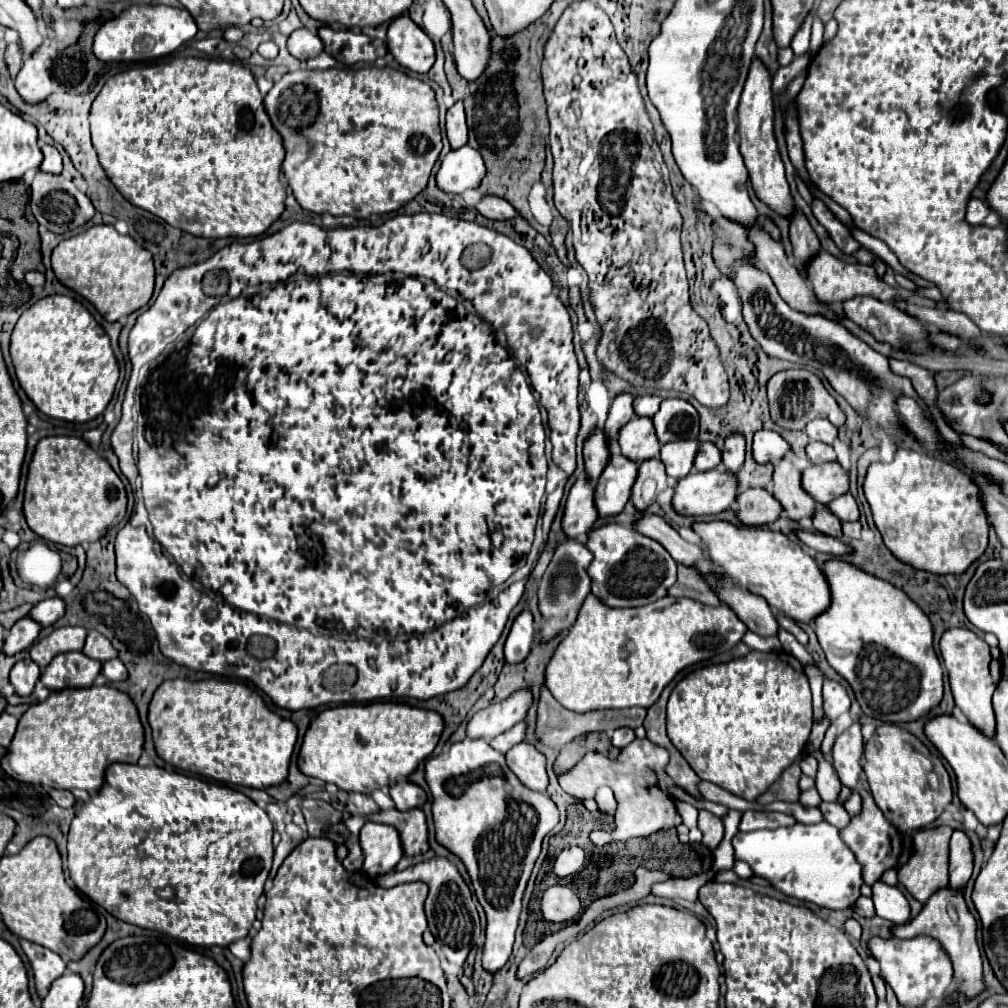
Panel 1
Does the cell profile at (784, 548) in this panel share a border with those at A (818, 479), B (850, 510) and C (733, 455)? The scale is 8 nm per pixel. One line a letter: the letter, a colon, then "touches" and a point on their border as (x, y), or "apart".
A: apart
B: apart
C: apart

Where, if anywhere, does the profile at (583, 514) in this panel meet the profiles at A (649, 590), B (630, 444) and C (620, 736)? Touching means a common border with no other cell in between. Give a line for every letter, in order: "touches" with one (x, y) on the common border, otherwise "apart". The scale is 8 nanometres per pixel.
A: touches (588, 533)
B: apart
C: apart

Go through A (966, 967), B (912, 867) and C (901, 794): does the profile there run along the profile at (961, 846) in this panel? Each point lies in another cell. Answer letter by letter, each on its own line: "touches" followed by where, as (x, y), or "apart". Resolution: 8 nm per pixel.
A: touches (953, 889)
B: touches (948, 857)
C: apart

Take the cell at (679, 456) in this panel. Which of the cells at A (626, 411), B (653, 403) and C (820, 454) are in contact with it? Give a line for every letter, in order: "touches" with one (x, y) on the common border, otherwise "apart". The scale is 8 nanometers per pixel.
A: apart
B: apart
C: apart

